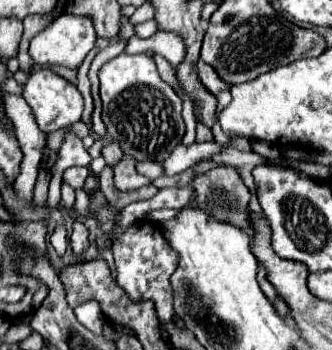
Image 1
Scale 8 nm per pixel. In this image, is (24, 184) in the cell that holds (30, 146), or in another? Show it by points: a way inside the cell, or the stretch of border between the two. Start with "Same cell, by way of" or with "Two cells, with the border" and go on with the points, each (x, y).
Same cell, by way of (29, 164)

